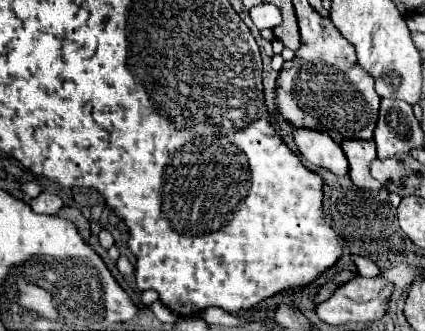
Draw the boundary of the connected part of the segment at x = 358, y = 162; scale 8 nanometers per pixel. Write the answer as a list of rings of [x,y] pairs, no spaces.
[[[347,139],[341,143],[347,159],[349,159],[349,177],[357,187],[367,189],[381,189],[381,183],[377,183],[369,173],[369,163],[375,159],[375,143],[373,141],[351,141]]]

